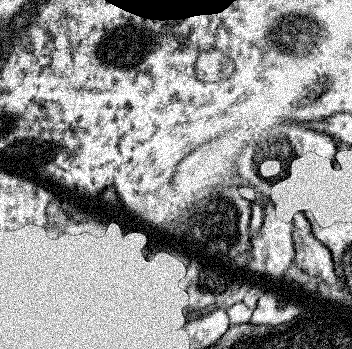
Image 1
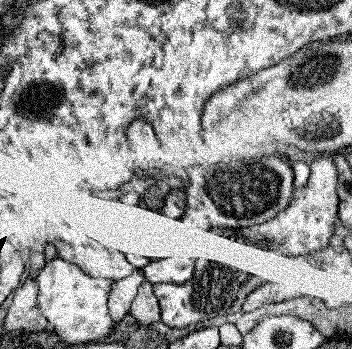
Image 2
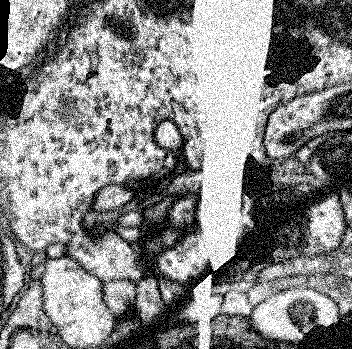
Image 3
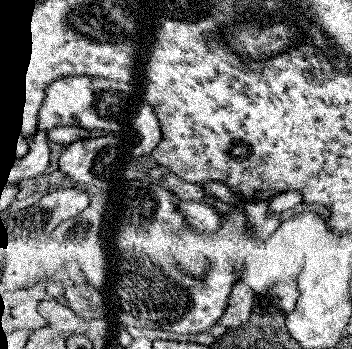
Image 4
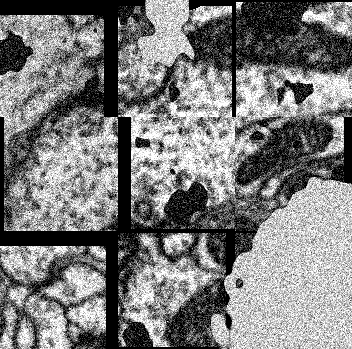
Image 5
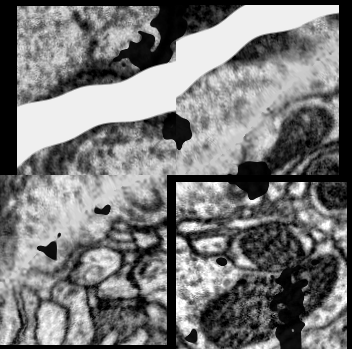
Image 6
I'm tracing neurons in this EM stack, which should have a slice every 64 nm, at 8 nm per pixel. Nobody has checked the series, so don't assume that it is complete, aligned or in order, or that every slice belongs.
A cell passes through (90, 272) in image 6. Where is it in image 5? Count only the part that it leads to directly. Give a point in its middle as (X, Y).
(78, 282)

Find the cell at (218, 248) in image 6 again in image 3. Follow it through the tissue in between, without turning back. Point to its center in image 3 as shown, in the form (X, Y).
(182, 216)

